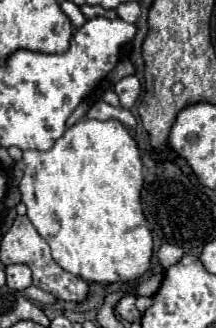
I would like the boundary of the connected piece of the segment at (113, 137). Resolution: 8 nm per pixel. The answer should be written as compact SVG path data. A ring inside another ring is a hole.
M81 119L69 127L49 151L25 151L17 163L23 169L21 201L27 205L27 217L39 235L49 243L53 259L67 273L89 283L131 283L137 281L151 265L153 237L145 225L141 209L143 165L137 143L119 121Z

